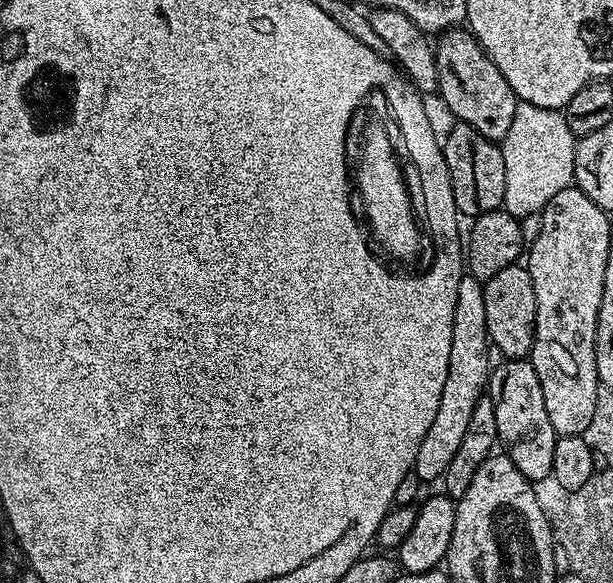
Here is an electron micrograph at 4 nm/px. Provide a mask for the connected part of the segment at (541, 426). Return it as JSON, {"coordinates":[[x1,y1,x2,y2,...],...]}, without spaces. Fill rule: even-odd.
{"coordinates":[[524,358,501,360,492,367,487,387,487,397,495,404,495,424,500,449,509,457,511,464,523,472,528,482,540,484,553,473,555,464,555,444,559,435,551,428,551,419,547,416,547,407,543,405,543,388,539,384,539,376,535,376,532,361]]}

